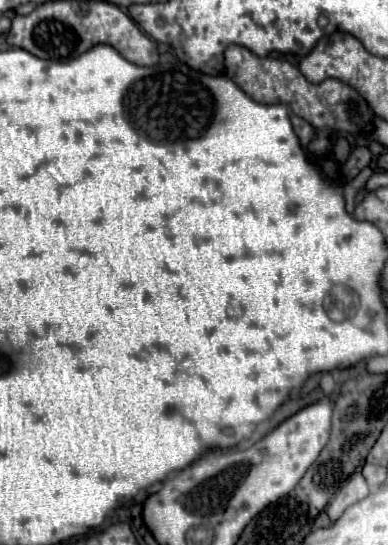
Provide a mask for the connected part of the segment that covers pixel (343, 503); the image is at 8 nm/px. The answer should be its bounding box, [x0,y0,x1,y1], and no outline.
[328,472,370,520]

